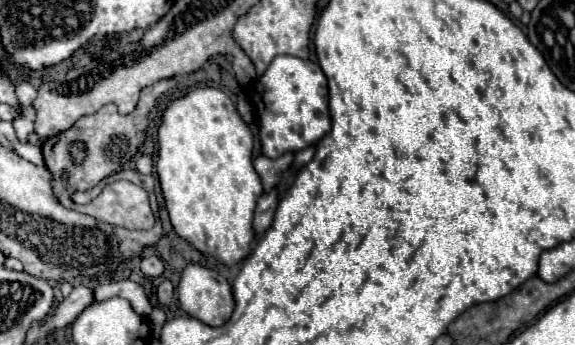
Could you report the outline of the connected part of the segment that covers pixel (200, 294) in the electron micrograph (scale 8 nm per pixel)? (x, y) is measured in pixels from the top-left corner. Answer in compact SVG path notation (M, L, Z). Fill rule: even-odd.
M189 264L179 280L181 308L207 326L221 326L233 314L235 302L229 282L215 270Z

